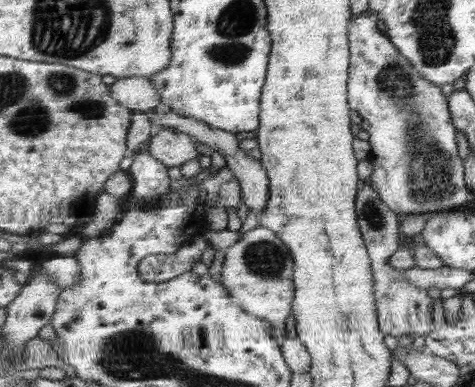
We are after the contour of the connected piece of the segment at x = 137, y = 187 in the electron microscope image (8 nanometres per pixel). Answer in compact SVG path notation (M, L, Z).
M138 149L128 173L132 180L130 194L139 199L156 200L171 190L172 181L168 177L168 166L149 152L141 153Z

